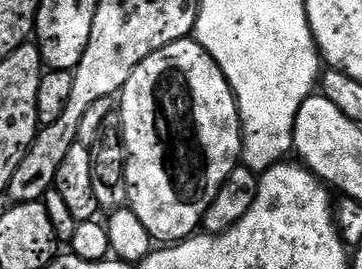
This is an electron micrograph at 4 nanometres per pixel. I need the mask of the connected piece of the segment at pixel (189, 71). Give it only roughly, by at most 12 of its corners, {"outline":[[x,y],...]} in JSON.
{"outline":[[193,37],[120,95],[129,210],[151,239],[201,227],[242,121]]}

